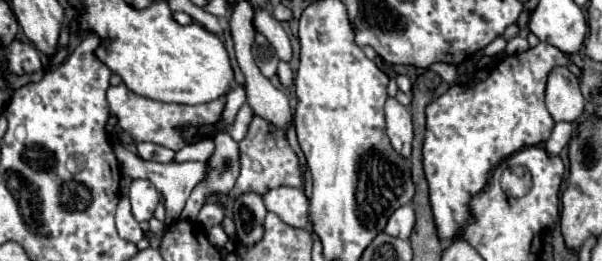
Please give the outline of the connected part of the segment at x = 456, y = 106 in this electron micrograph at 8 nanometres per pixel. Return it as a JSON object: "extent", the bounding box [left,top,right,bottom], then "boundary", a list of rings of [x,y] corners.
{"extent":[423,43,581,243],"boundary":[[[539,43],[519,55],[505,57],[485,81],[463,89],[453,85],[427,107],[423,166],[429,183],[429,203],[439,239],[455,243],[459,231],[473,223],[469,201],[485,185],[489,171],[507,155],[549,139],[555,121],[545,107],[547,77],[555,67],[567,67],[577,79],[581,67],[549,43]]]}

